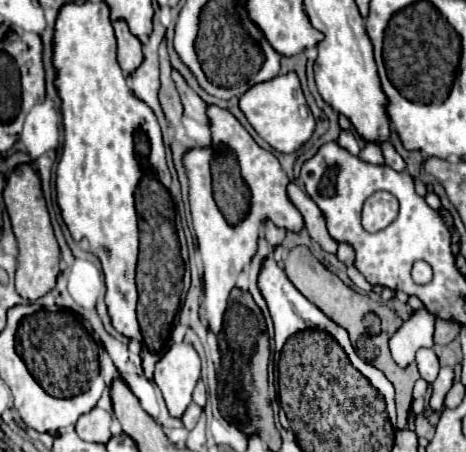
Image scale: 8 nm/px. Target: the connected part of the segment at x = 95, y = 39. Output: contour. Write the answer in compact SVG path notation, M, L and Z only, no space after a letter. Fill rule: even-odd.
M69 1L59 9L59 17L55 21L55 37L53 37L53 67L57 69L55 87L61 97L61 115L65 129L63 155L57 167L57 203L63 213L63 221L67 223L71 237L75 241L87 239L91 251L101 259L105 279L107 279L107 295L105 303L111 315L111 321L117 331L125 337L135 337L142 343L142 335L137 323L137 285L135 285L135 263L139 255L138 217L133 207L133 193L143 175L139 157L135 155L135 129L143 129L151 143L149 167L153 173L159 173L159 181L167 189L170 188L172 177L165 161L165 147L161 129L154 112L143 105L127 87L125 77L115 59L115 33L109 21L109 7L93 1L75 3Z

